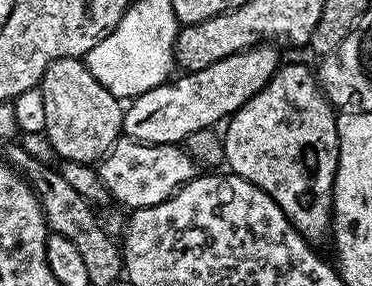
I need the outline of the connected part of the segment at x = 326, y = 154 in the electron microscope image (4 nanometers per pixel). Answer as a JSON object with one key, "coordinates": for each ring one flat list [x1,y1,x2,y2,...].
{"coordinates":[[294,62,291,66,279,65,277,72,270,77,270,83,260,88,260,92,231,114,225,123,222,143,229,173,239,174,268,192,268,196,280,204,284,216,288,216,290,223,307,240,322,238,325,234,327,237,332,226,334,173,338,171,338,120,335,107,331,106,325,90,319,85,317,73]]}

